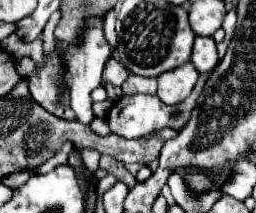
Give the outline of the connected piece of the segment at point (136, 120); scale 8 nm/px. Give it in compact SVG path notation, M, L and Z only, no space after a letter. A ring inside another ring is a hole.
M212 72L202 74L202 76L198 78L198 82L196 82L192 94L190 94L184 102L180 102L180 104L176 104L176 106L166 106L164 102L160 102L158 96L144 96L144 94L122 96L120 100L114 102L112 112L108 112L108 116L106 116L108 124L112 124L112 126L110 126L112 132L118 134L118 136L122 136L122 138L142 138L142 136L154 132L154 130L160 130L160 128L174 128L174 130L180 130L180 128L186 124L186 118L190 118L190 110L194 108L194 104L196 104L196 100L198 100L198 96L200 96L200 92L202 92L206 80L210 78L210 74L212 74Z

